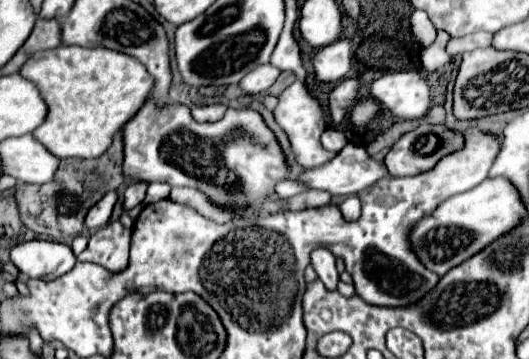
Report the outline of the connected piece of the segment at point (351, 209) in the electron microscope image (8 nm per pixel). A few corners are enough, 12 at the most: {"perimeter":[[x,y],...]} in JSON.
{"perimeter":[[357,195],[341,201],[341,213],[347,221],[361,215],[361,201]]}

